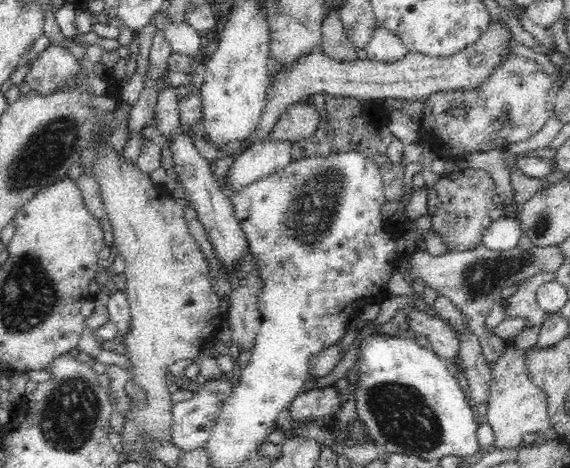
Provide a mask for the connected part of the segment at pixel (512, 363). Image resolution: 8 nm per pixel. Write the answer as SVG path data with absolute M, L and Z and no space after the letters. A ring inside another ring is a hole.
M510 344L490 367L491 381L486 418L494 432L494 446L499 449L518 449L527 433L539 433L549 428L547 394L541 386L531 382L531 374L525 370L525 350L515 350Z

